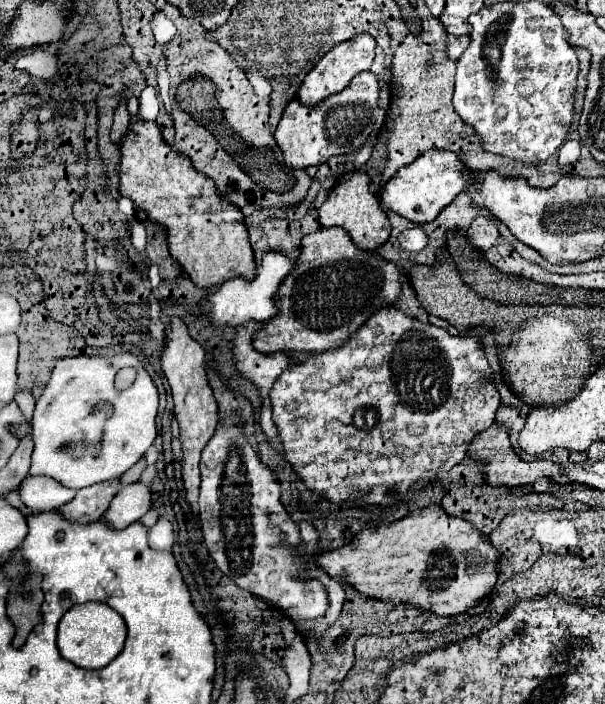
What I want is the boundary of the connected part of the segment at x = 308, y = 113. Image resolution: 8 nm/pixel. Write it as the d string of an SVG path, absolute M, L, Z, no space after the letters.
M366 70L366 74L358 74L346 90L328 96L320 104L308 108L298 100L292 100L282 120L274 132L274 138L284 154L284 162L290 168L308 168L326 162L332 156L350 154L358 150L374 128L374 118L378 112L378 78L374 72Z

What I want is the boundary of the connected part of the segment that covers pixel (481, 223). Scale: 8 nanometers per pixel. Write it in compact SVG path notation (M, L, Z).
M478 216L468 228L468 242L478 250L490 250L498 240L498 228L490 218Z

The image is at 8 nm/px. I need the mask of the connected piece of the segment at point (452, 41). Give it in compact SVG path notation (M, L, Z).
M462 34L462 36L448 36L448 58L456 60L458 56L462 56L462 52L468 46L468 42L470 42L470 36L466 36L466 34Z

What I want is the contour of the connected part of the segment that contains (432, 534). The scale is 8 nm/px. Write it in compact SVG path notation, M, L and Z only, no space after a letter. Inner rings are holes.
M430 504L426 508L414 510L412 514L392 524L362 530L352 538L350 544L320 554L318 566L338 582L352 584L362 596L394 604L408 602L438 616L456 616L478 606L482 598L492 592L498 580L498 552L494 550L494 546L490 546L488 536L478 532L470 522L446 514L440 504Z

